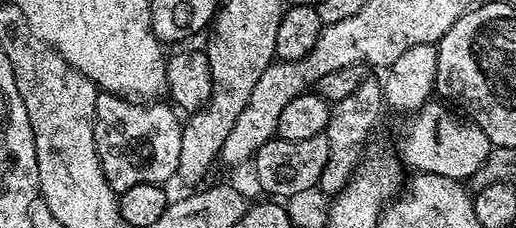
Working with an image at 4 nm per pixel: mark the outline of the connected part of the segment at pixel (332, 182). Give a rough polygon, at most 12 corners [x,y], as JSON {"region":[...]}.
{"region":[[363,81],[331,105],[318,192],[347,186],[385,113],[383,86]]}

